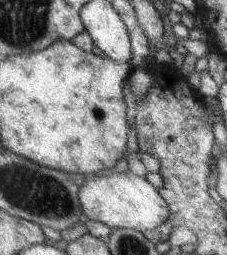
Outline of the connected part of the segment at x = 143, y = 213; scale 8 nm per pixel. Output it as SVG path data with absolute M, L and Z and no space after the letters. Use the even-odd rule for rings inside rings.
M110 169L88 177L79 191L79 200L87 219L93 219L114 228L135 229L150 233L166 224L170 217L170 206L158 190L142 176L132 174L130 170L118 172Z

